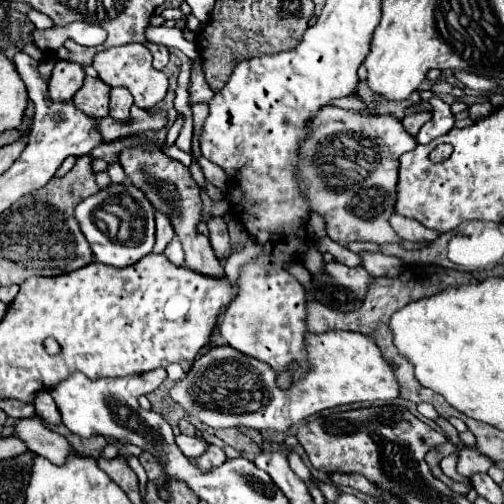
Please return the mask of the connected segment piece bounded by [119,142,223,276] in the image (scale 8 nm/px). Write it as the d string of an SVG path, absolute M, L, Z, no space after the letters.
M147 142L143 146L125 148L119 154L119 162L125 174L129 176L129 180L145 192L145 196L155 206L155 210L163 210L163 214L171 218L171 226L175 234L179 236L183 250L185 250L185 266L201 274L221 276L223 266L219 258L215 256L215 252L211 250L209 238L197 230L197 224L203 220L203 202L201 202L201 188L193 180L189 168L183 166L179 160L167 156L157 142Z

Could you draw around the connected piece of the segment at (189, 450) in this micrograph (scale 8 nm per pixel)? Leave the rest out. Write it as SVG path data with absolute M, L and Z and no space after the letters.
M179 434L179 436L177 436L177 444L181 446L181 450L183 450L187 456L193 456L193 458L205 454L205 452L209 450L209 446L211 446L211 444L209 444L205 438L201 438L201 436L185 436L185 434Z

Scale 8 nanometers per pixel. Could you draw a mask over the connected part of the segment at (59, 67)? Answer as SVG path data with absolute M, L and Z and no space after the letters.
M59 60L53 68L53 76L49 80L49 94L55 102L69 102L73 100L75 92L81 88L85 78L83 66L67 60Z

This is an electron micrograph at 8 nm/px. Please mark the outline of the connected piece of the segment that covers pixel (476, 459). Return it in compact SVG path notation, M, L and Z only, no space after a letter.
M463 448L459 450L459 462L457 462L457 472L465 478L469 478L475 472L487 472L491 466L491 462L479 454L479 450L475 448Z

